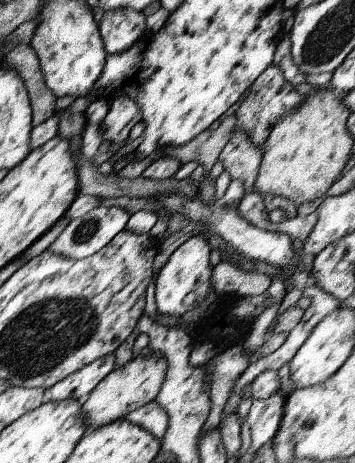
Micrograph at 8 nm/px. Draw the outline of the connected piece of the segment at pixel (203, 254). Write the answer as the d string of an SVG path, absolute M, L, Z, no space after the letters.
M202 234L185 240L159 270L155 281L155 302L158 312L163 315L182 316L199 307L211 291L213 268L209 260L212 249Z

